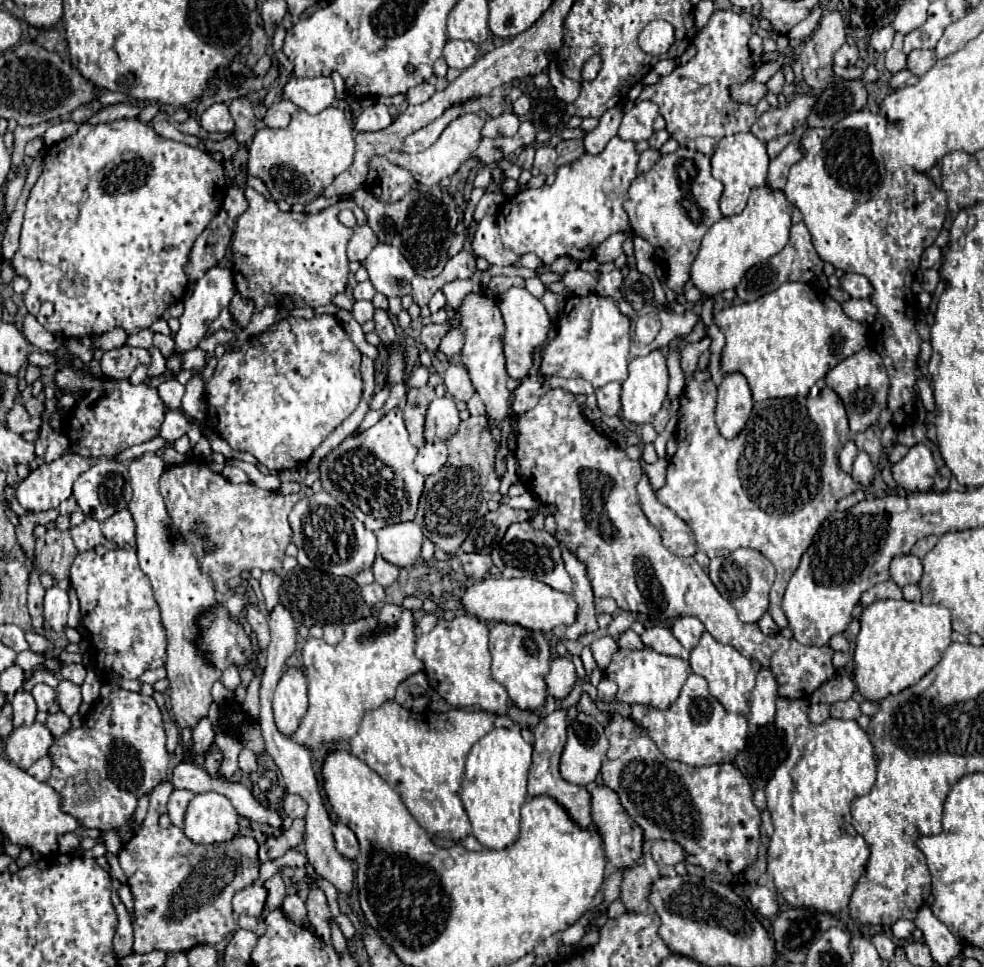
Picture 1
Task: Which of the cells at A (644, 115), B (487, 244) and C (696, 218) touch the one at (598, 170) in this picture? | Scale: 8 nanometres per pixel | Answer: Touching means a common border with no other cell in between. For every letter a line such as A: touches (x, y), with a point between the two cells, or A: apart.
A: touches (624, 139)
B: touches (509, 248)
C: touches (623, 202)

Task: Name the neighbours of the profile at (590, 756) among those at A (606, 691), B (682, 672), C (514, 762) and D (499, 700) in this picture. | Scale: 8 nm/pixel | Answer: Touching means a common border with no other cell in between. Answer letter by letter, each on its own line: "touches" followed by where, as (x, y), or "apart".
A: apart
B: apart
C: apart
D: apart

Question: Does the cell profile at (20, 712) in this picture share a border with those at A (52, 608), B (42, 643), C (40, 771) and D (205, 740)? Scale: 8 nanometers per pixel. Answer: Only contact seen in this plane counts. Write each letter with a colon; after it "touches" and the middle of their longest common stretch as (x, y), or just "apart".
A: apart
B: apart
C: apart
D: apart

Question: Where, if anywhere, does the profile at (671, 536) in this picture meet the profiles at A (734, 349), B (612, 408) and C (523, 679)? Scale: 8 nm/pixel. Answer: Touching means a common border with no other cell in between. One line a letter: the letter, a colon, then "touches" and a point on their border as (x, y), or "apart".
A: apart
B: apart
C: apart

